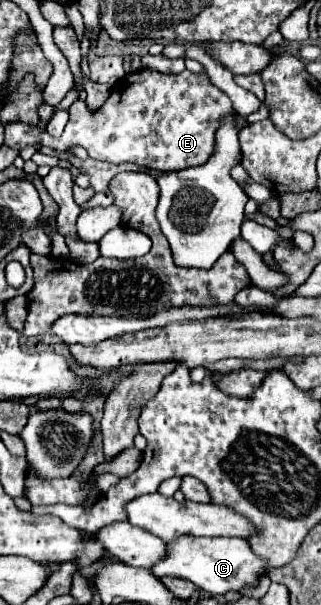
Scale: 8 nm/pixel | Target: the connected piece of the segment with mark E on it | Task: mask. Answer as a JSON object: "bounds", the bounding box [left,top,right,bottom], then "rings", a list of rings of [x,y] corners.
{"bounds":[46,70,234,172],"rings":[[[138,70],[114,86],[110,98],[96,114],[88,112],[84,98],[76,100],[70,108],[64,134],[60,138],[48,136],[46,146],[64,152],[70,144],[78,144],[96,160],[134,162],[166,172],[184,170],[209,159],[214,151],[216,130],[230,112],[234,112],[230,98],[218,90],[206,74],[190,74],[184,70],[172,76]]]}

